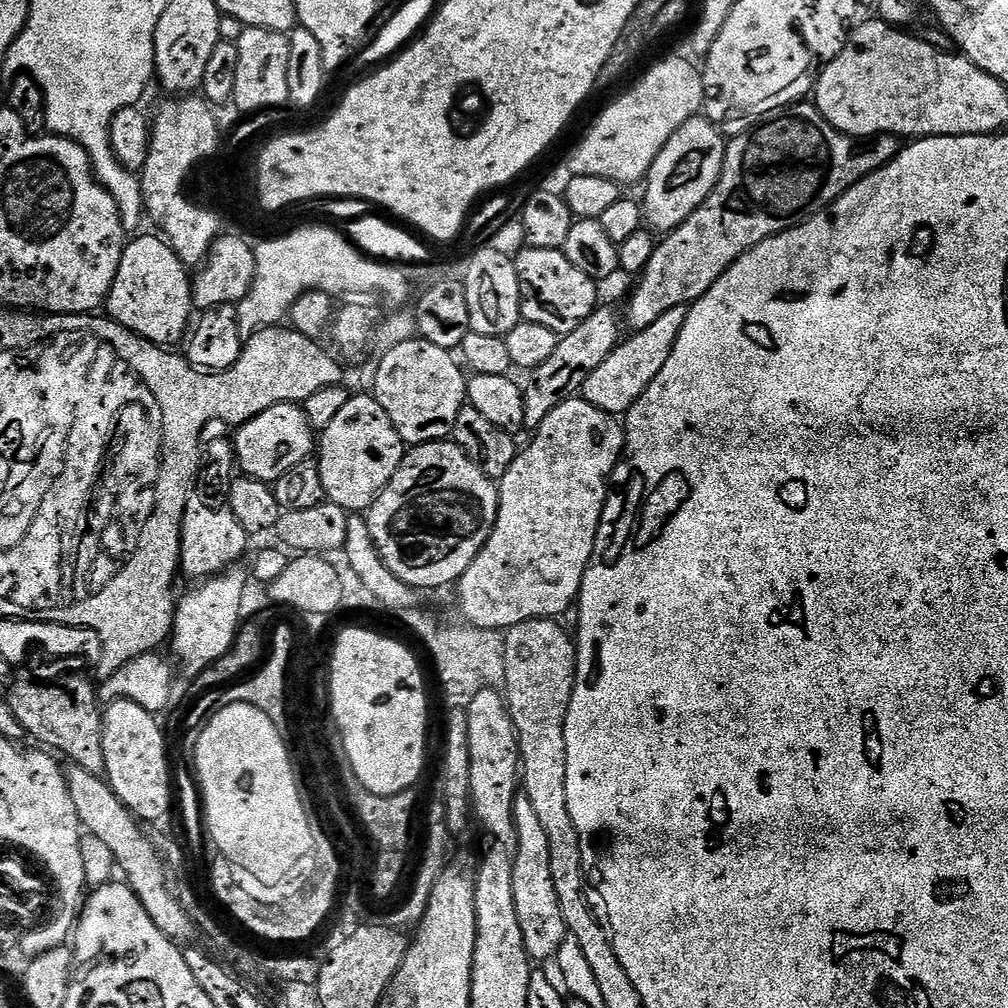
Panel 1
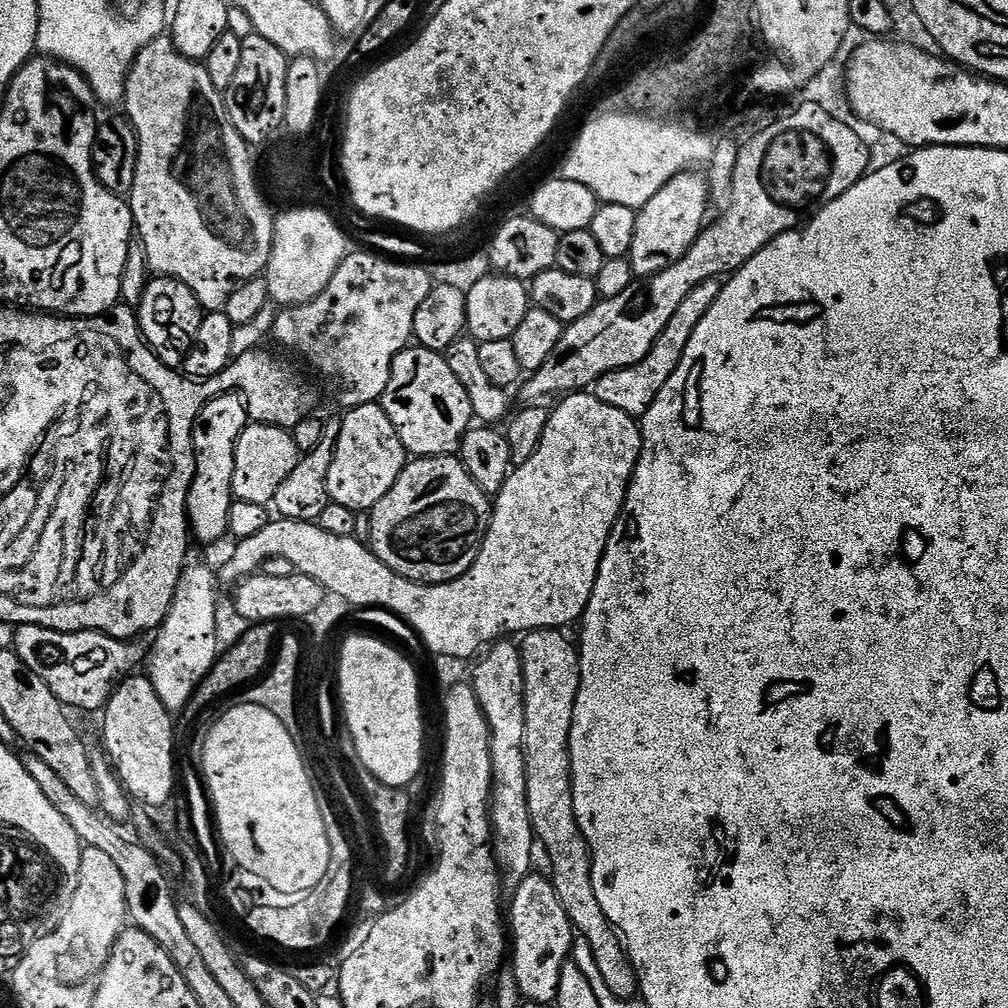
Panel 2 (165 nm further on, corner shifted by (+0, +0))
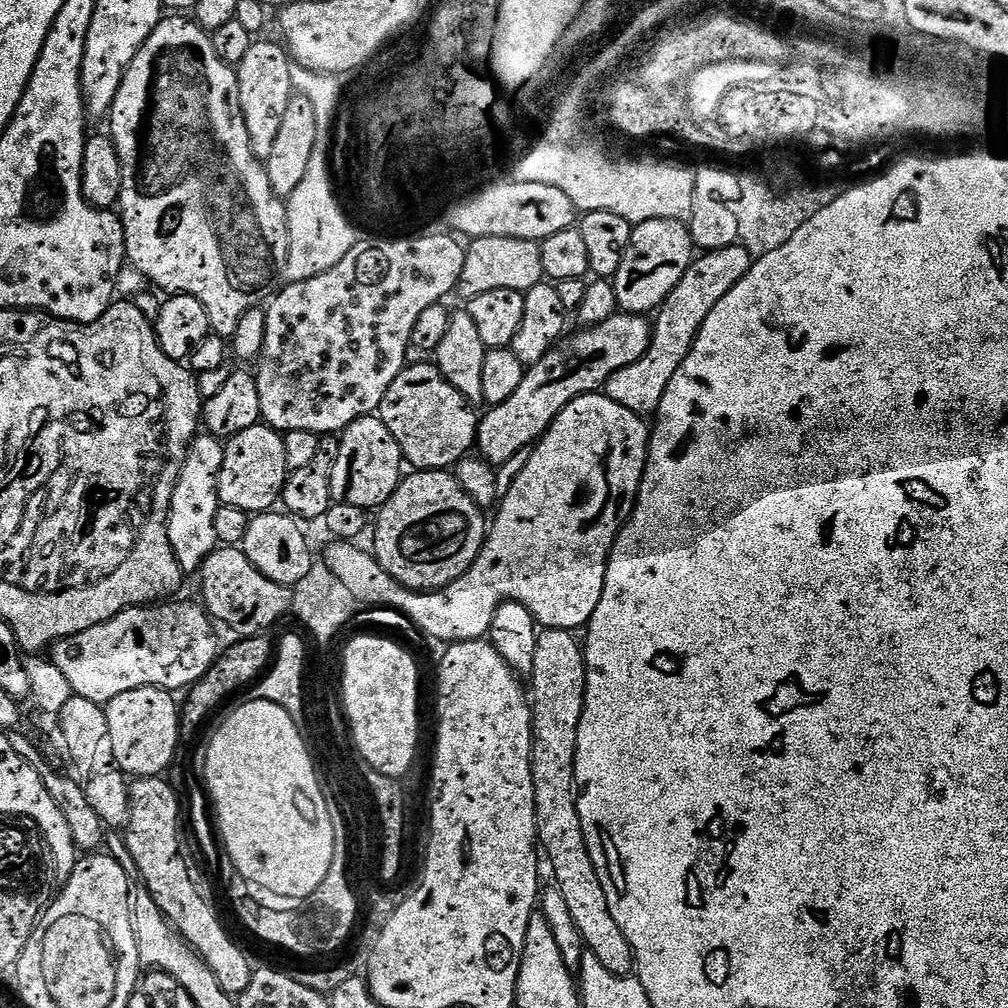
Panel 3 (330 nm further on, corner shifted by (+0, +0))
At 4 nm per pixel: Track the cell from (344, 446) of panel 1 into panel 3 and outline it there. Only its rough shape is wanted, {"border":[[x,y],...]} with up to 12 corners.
{"border":[[379,415],[345,428],[333,501],[379,509],[402,479]]}

